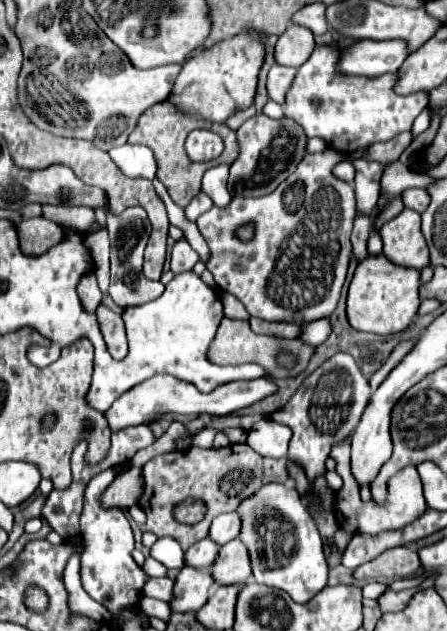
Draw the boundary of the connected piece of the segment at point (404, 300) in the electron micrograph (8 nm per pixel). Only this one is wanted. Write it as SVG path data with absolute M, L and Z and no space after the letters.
M369 255L355 269L347 293L347 319L357 331L391 335L403 331L415 317L419 307L419 271L399 267L387 261L385 255Z

